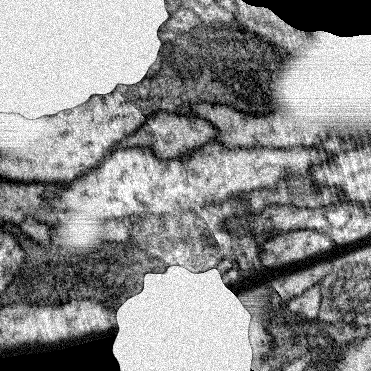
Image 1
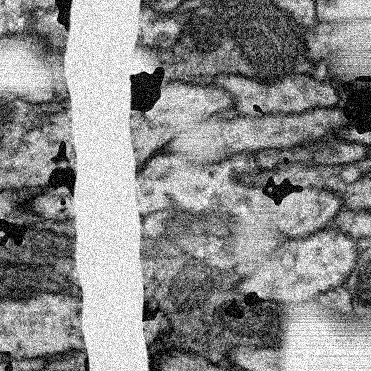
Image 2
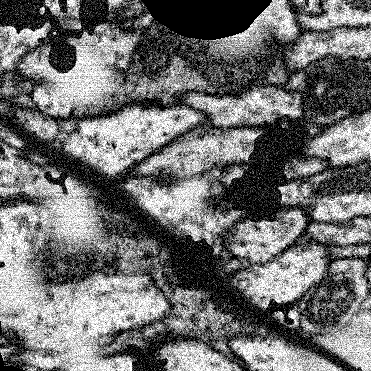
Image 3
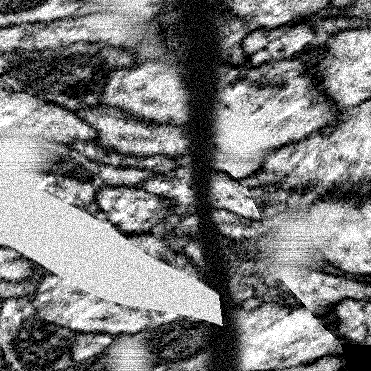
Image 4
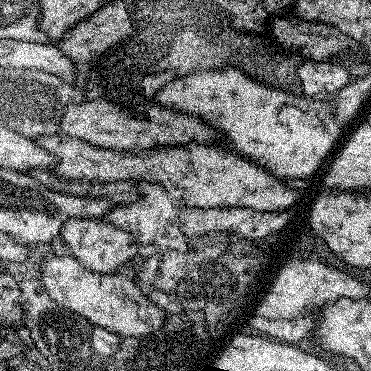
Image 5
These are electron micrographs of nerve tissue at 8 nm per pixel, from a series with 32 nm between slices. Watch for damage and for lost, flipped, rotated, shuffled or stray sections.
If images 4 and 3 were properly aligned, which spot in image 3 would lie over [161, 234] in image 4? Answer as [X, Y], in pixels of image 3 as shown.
[239, 268]

